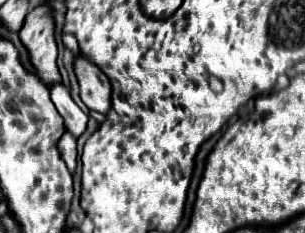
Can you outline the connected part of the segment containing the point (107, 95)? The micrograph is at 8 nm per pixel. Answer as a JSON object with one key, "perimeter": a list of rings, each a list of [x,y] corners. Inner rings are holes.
{"perimeter":[[[85,57],[75,59],[75,71],[81,85],[81,99],[91,111],[107,113],[111,107],[111,81],[97,65],[91,65]]]}

